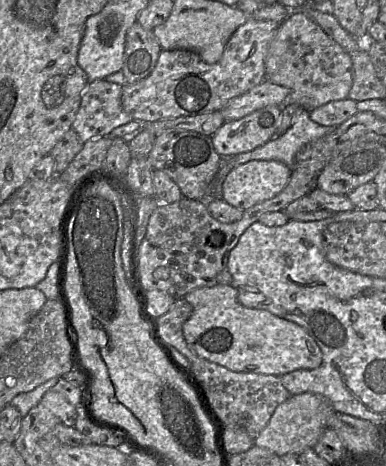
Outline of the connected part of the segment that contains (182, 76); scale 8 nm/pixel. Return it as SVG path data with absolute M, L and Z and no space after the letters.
M249 17L231 35L221 59L213 64L206 63L191 50L162 49L149 76L122 86L123 109L143 124L220 111L231 99L265 80L266 55L280 24Z

